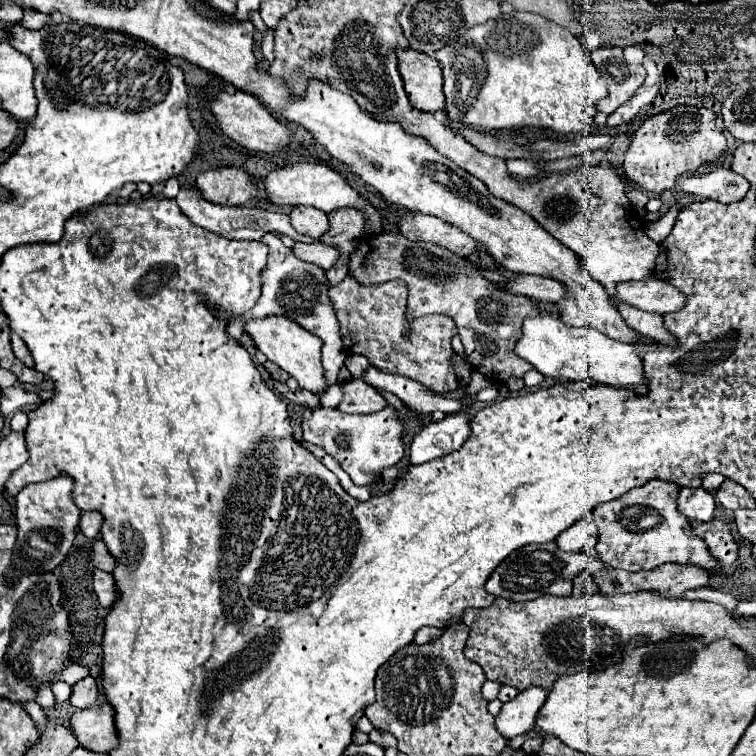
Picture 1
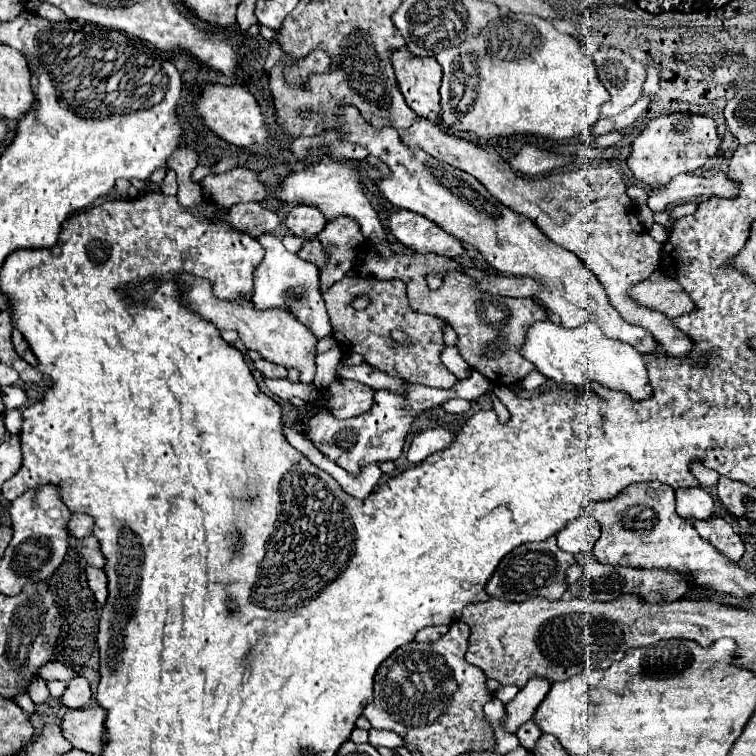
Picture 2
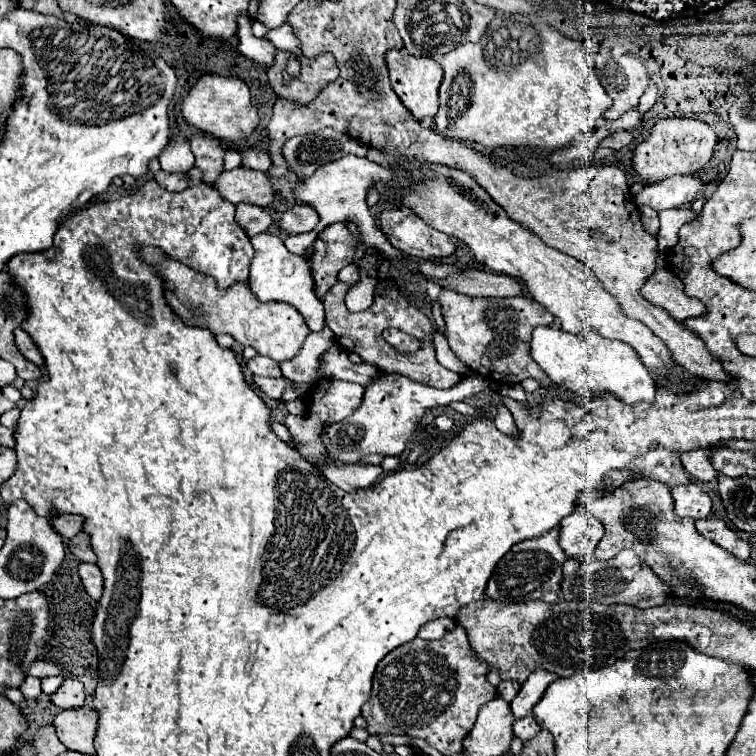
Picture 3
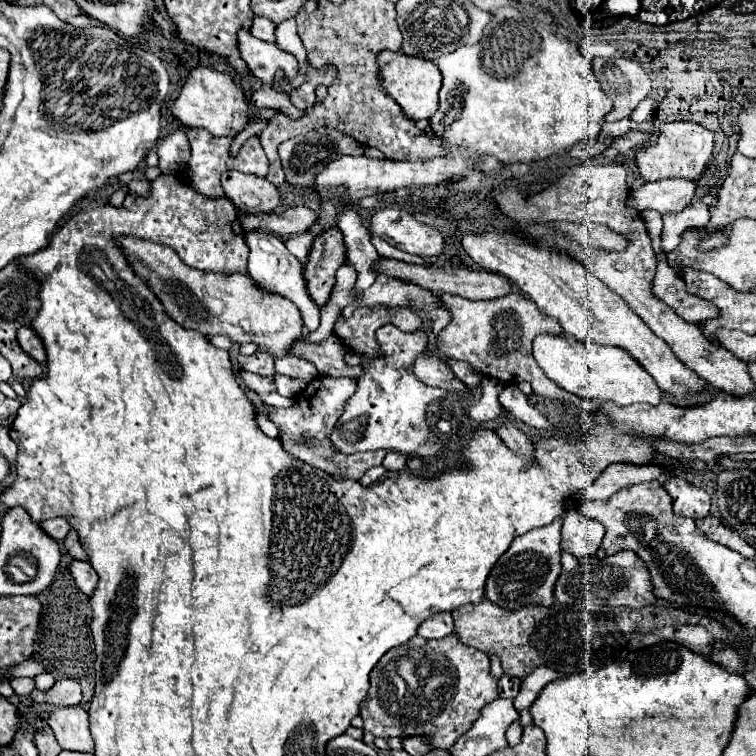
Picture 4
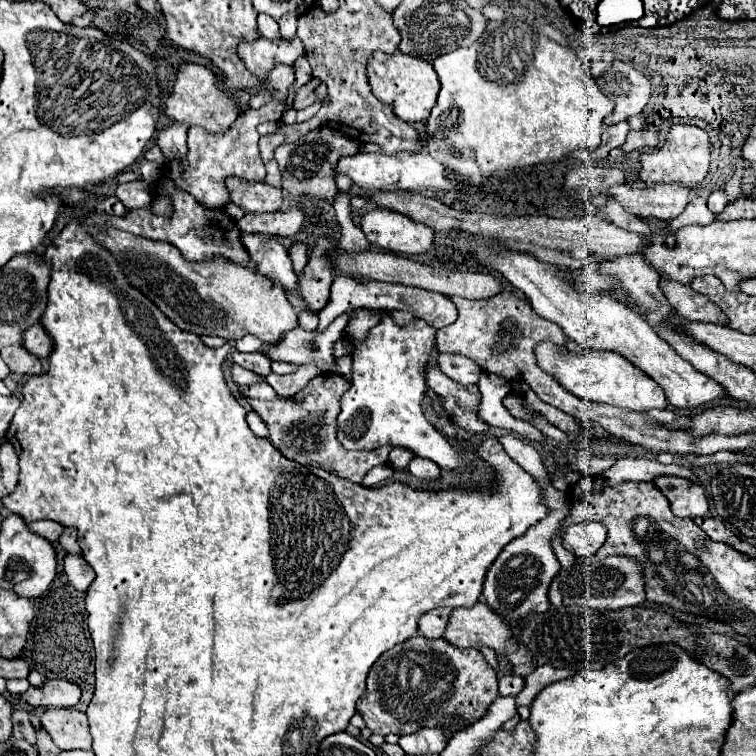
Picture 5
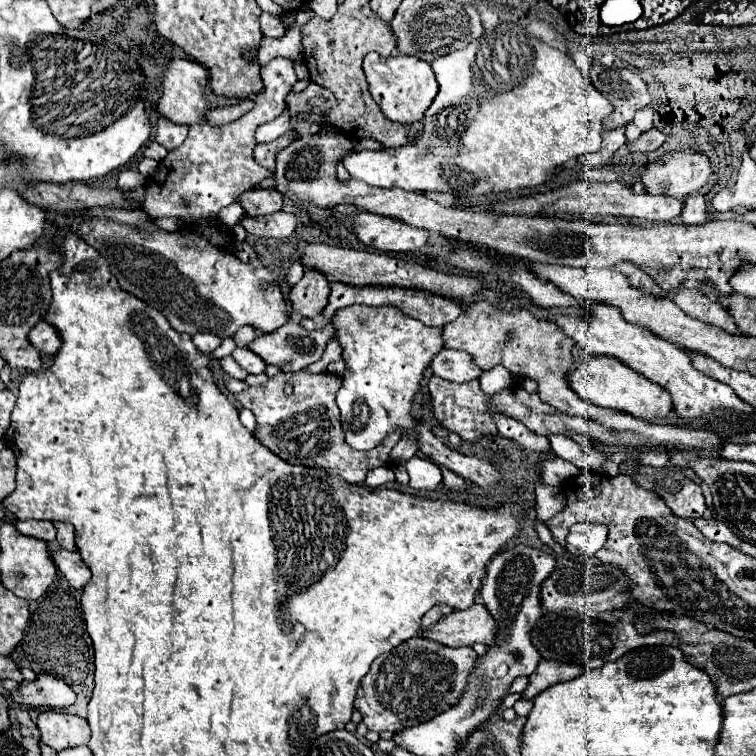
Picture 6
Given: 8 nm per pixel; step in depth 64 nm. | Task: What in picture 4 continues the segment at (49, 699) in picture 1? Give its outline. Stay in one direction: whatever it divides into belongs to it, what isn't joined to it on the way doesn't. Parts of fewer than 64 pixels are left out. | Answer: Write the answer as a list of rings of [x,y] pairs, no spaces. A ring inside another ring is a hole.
[[[14,678],[14,680],[10,680],[10,684],[12,684],[14,692],[20,696],[30,696],[36,690],[34,678]]]

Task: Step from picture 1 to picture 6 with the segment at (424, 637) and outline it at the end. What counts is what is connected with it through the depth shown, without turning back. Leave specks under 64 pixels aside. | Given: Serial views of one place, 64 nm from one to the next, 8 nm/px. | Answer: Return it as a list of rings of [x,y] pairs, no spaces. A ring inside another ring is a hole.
[[[434,606],[430,612],[426,612],[426,616],[422,616],[422,622],[420,622],[420,630],[426,632],[428,628],[432,628],[438,620],[442,620],[442,616],[450,614],[452,608],[450,606]]]

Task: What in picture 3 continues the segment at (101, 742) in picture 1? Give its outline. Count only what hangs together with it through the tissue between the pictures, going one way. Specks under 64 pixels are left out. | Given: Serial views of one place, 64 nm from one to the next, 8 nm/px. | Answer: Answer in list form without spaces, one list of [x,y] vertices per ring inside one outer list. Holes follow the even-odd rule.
[[[82,706],[74,710],[64,710],[56,716],[54,728],[68,750],[96,754],[94,732],[98,730],[98,712],[94,712],[94,708]]]

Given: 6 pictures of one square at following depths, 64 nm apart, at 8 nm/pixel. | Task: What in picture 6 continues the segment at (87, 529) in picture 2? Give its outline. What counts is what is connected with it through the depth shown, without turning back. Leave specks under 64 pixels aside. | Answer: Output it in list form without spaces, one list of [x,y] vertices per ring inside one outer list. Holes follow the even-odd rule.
[[[16,520],[16,528],[26,534],[26,536],[34,536],[40,538],[44,542],[52,542],[56,538],[56,528],[52,522],[46,520]]]

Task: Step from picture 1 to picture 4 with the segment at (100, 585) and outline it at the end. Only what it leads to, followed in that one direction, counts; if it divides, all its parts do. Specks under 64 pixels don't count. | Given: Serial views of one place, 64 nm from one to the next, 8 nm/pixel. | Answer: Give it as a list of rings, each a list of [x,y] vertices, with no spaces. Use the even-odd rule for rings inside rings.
[[[74,560],[70,564],[70,572],[76,580],[76,586],[86,594],[86,596],[92,596],[94,594],[94,588],[98,586],[98,576],[94,572],[94,568],[90,566],[90,562],[78,562]]]

